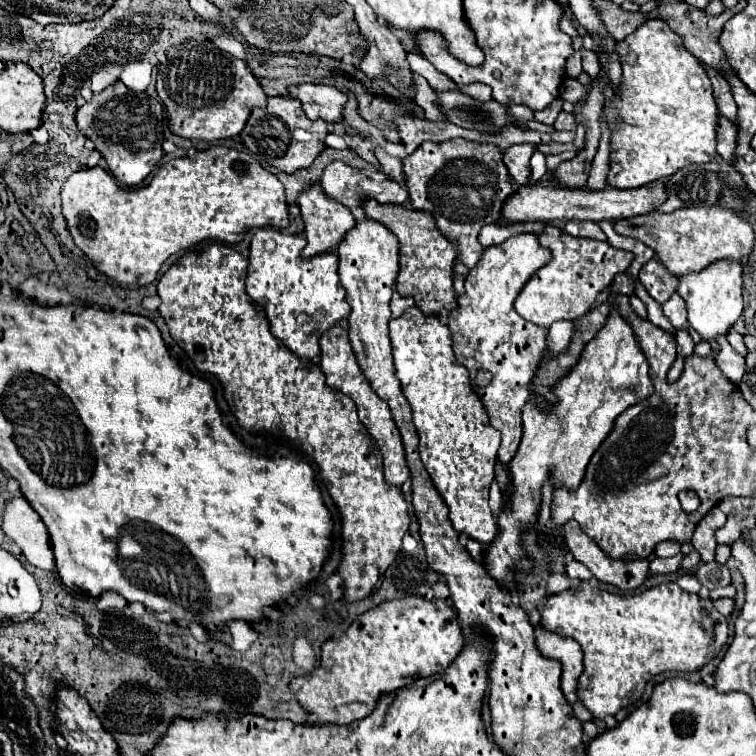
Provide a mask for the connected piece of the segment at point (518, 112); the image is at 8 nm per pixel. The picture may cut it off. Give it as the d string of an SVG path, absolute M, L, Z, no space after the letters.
M510 106L508 110L510 110L510 116L520 122L527 122L534 118L534 116L532 116L532 110L526 108L526 106Z

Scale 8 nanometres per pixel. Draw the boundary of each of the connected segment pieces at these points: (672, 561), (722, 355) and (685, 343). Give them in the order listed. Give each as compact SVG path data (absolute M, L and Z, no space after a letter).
M682 552L672 556L672 558L654 558L650 562L650 572L652 574L670 574L670 572L676 572L680 568L682 560L684 560Z
M720 338L718 344L720 344L720 352L714 356L714 362L730 382L738 384L746 372L746 360L732 350L726 338Z
M678 330L676 332L676 342L678 342L678 354L682 354L682 356L690 356L690 354L694 354L694 340L690 338L690 334L688 334L688 330Z

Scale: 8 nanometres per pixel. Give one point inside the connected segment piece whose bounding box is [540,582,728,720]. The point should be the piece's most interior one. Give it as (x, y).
(626, 640)

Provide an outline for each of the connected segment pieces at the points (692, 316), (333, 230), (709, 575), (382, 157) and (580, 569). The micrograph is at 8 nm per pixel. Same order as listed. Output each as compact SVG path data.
M720 260L720 262L714 262L714 266L704 268L702 272L684 274L680 276L678 294L688 304L688 324L702 336L704 342L714 342L718 336L726 336L742 314L742 264L734 260Z
M316 184L298 196L298 206L302 212L302 220L306 226L304 232L308 240L306 248L302 250L304 258L334 252L346 232L352 230L352 226L356 224L352 212L346 206L326 198Z
M708 562L708 564L700 564L694 572L694 576L698 578L700 586L714 590L720 586L728 586L730 584L730 572L726 570L726 566L718 564L718 562Z
M382 148L376 152L376 156L378 156L380 166L382 166L382 170L384 170L384 174L386 174L388 178L398 180L398 182L404 178L404 172L402 172L402 162L400 162L398 158L388 156L388 154L386 154L386 150L382 150Z
M572 560L572 562L568 564L566 574L568 574L568 578L580 578L580 580L590 580L590 578L592 578L590 570L586 570L586 566L582 566L582 564L576 562L576 560Z

